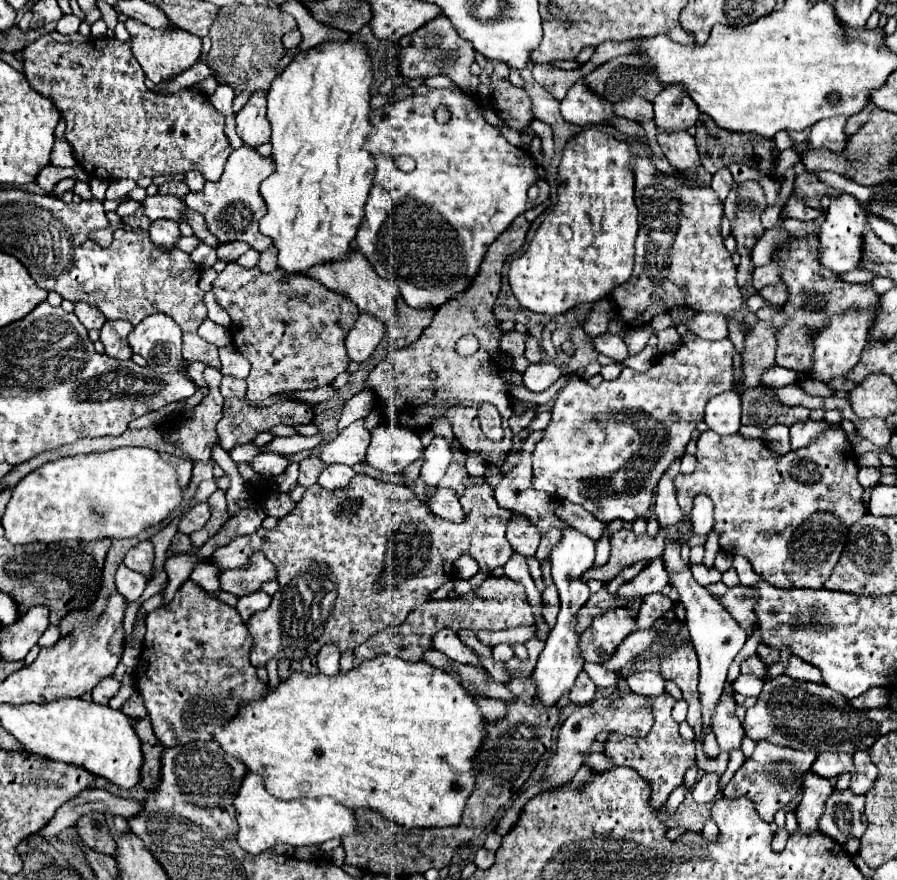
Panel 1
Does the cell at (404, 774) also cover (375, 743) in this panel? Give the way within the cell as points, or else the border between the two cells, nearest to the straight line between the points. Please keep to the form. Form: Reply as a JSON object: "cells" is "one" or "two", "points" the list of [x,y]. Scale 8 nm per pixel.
{"cells":"one","points":[[407,754]]}

